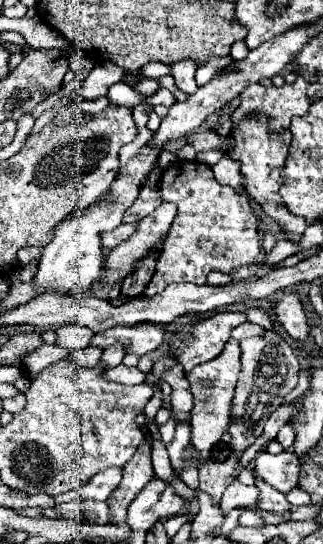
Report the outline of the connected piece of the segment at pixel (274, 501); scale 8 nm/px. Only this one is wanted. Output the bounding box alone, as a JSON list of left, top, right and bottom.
[254,472,290,514]

